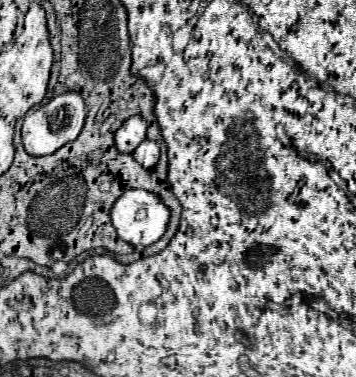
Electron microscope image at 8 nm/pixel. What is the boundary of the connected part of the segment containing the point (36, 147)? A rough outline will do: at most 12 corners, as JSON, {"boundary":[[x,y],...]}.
{"boundary":[[59,94],[29,112],[23,146],[47,156],[83,128],[85,102]]}

